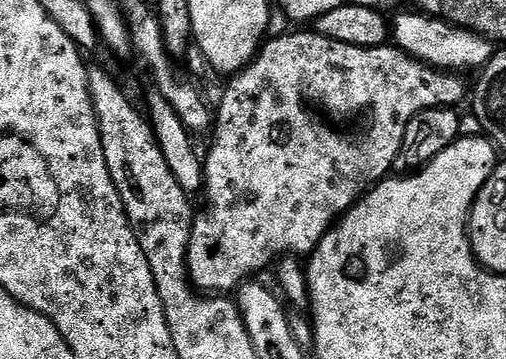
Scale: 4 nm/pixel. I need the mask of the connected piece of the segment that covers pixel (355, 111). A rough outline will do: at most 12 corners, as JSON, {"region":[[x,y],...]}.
{"region":[[315,31],[228,78],[194,290],[312,254],[453,71]]}

